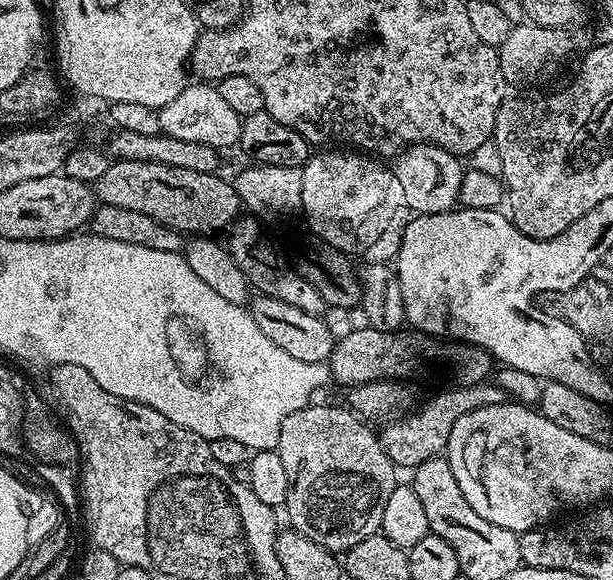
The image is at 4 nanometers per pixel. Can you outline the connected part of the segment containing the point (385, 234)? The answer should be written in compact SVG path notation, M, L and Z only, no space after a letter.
M325 149L312 154L302 166L302 214L318 240L362 262L394 260L411 218L401 181L384 162L365 153Z

